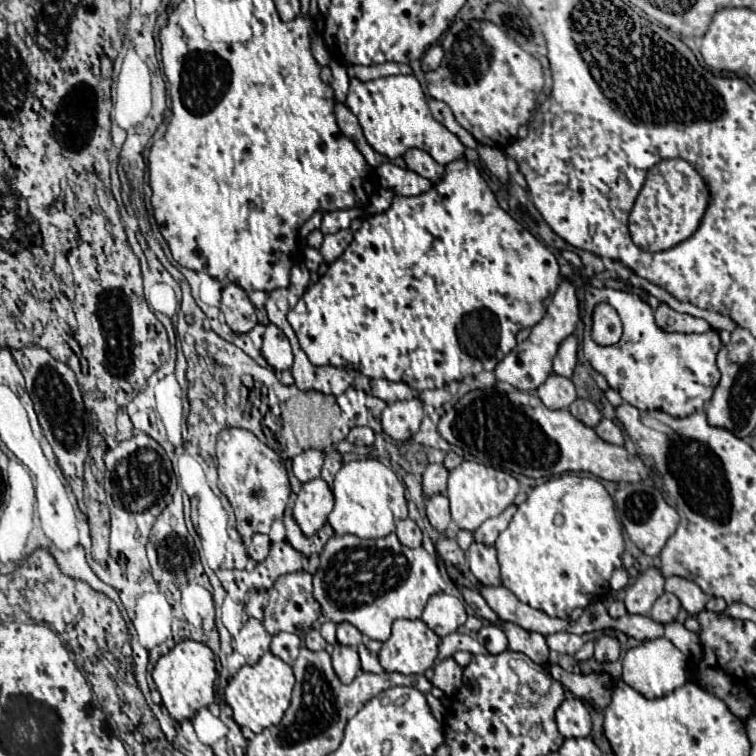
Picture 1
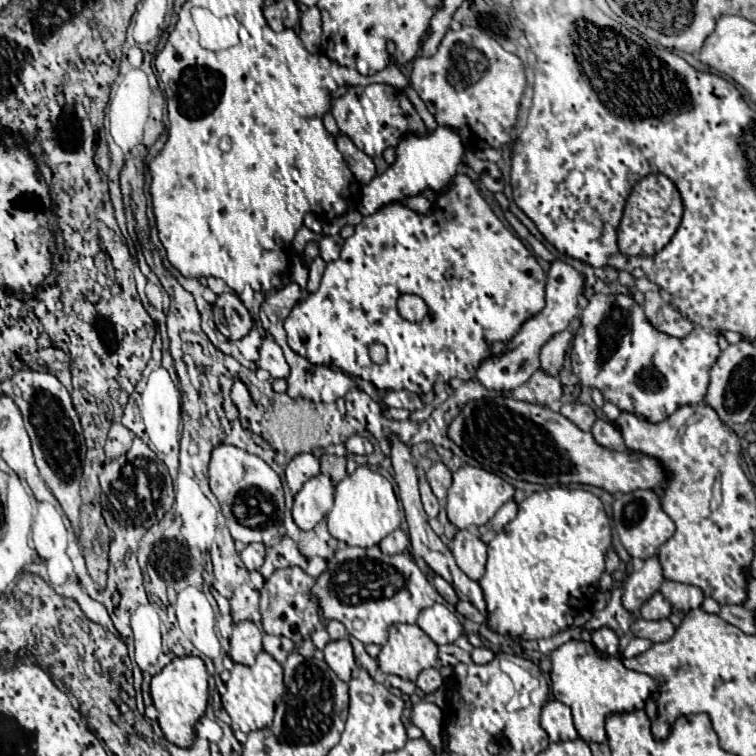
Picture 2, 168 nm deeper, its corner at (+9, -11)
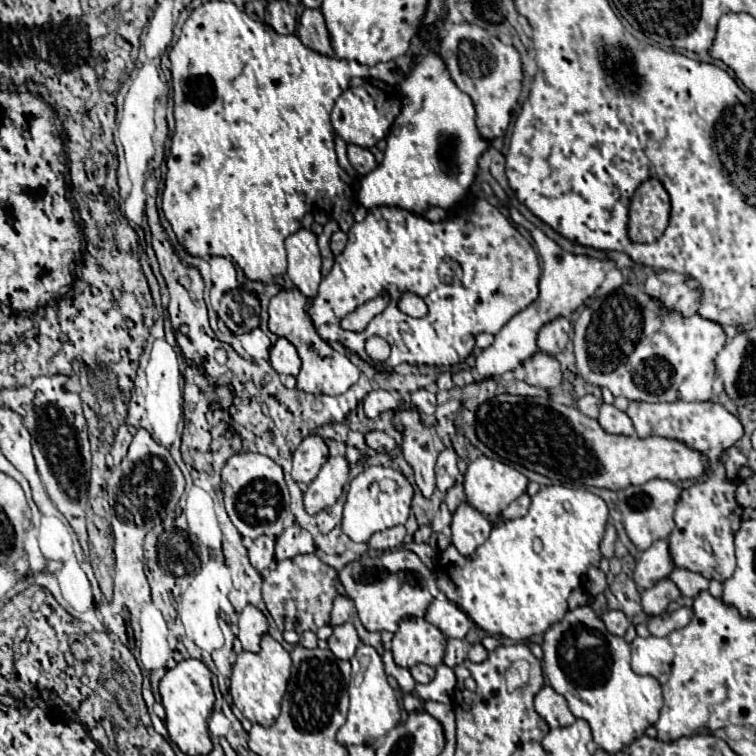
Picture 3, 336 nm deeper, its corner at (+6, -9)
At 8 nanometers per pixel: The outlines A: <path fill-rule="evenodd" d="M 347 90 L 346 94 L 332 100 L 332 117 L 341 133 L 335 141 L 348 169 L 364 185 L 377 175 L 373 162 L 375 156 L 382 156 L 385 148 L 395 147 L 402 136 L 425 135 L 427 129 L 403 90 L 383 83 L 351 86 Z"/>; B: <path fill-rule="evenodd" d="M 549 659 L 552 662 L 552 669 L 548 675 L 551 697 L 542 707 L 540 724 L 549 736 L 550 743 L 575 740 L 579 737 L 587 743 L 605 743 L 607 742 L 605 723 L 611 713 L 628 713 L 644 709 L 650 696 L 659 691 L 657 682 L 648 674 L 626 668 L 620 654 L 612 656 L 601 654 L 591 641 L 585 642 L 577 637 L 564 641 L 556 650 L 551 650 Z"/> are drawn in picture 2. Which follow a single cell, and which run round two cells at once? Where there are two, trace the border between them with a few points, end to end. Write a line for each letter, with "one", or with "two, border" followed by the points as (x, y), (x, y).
A: two, border (341, 134), (343, 133), (356, 147), (364, 151), (372, 159)
B: two, border (551, 697), (565, 703), (569, 707), (573, 726), (578, 737)

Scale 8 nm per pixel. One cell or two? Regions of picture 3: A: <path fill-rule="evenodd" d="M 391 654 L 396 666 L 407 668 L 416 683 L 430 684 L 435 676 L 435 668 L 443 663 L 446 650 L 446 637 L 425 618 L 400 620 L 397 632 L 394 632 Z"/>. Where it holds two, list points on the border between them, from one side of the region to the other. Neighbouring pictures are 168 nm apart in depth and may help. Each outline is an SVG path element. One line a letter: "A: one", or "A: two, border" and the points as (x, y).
A: two, border (407, 668), (416, 663), (424, 663), (434, 668)

